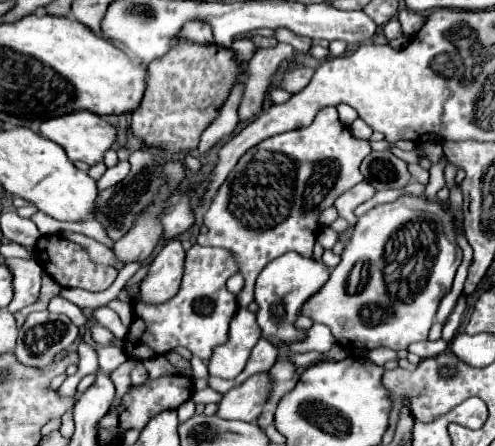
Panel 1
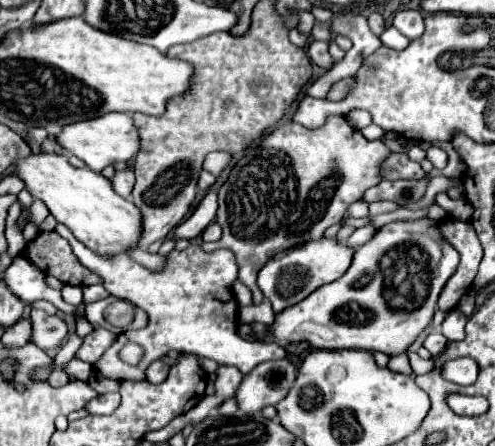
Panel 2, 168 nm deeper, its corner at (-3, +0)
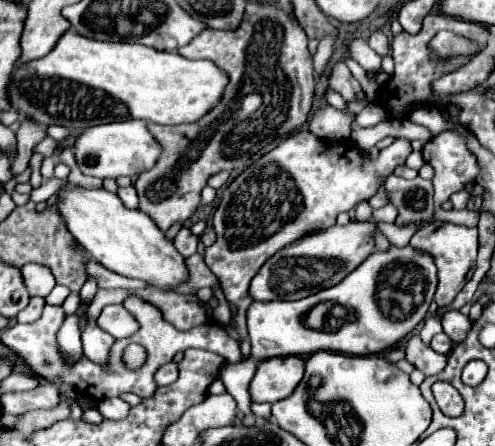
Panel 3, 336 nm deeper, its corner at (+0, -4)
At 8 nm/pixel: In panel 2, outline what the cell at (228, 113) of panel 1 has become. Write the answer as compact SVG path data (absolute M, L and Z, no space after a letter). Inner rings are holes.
M213 151L213 153L209 153L209 155L205 157L203 167L217 177L217 175L227 167L229 161L231 161L231 155L229 155L229 153L225 153L225 151Z

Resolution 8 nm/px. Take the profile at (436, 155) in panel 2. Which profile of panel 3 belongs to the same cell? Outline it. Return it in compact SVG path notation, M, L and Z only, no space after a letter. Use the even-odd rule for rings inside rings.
M444 131L422 147L424 161L434 167L434 201L440 207L452 193L462 191L478 175L478 161L458 131Z

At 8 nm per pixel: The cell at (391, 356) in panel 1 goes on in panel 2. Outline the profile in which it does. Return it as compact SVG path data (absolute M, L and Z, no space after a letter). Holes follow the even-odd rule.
M401 353L401 355L391 357L391 359L389 359L389 363L387 363L387 367L389 367L389 369L393 369L393 371L397 371L397 373L405 373L405 375L409 375L409 373L411 373L407 353Z

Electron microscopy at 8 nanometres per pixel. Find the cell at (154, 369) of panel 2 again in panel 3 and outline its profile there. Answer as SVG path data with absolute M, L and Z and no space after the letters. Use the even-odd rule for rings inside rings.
M172 361L172 363L166 363L162 365L158 371L156 371L156 383L158 385L170 385L178 379L178 365Z

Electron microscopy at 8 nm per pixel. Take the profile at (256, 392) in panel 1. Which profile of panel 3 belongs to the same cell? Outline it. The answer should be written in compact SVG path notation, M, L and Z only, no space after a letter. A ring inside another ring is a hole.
M290 355L286 359L266 359L258 365L250 383L250 395L256 403L276 403L294 393L304 377L304 359Z

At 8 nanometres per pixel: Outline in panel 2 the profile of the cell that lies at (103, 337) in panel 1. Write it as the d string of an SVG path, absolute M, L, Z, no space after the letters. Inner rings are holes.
M21 255L13 259L9 269L5 269L3 281L9 287L9 291L13 291L13 295L23 299L23 303L37 301L37 299L47 299L63 313L73 315L73 317L79 315L79 309L75 305L65 303L65 299L61 297L61 291L55 291L45 283L45 273Z

